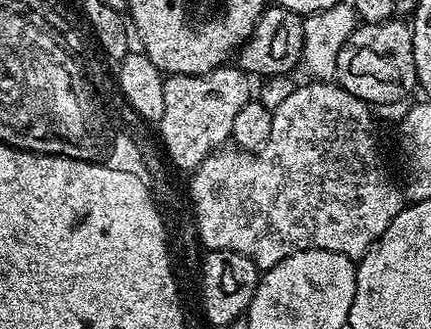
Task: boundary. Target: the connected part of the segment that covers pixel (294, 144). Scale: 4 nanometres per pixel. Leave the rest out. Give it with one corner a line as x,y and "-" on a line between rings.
306,81
307,83
294,86
289,97
273,111
271,121
271,137
267,145
254,153
242,151
236,146
229,145
224,149
218,149
209,155
188,176
189,199
193,202
193,215
197,218
196,238
201,238
202,248
210,251
234,251
243,257
247,257
259,269
268,269
279,265
288,255
294,255
307,249
323,249
331,253
343,253
348,259
360,261
367,252
373,248
387,233
387,225
395,221
395,217
406,206
407,200
402,184
393,180
385,159
381,156
381,143
377,140
377,123
373,120
374,108
365,103
359,97
347,93
340,85
333,81

